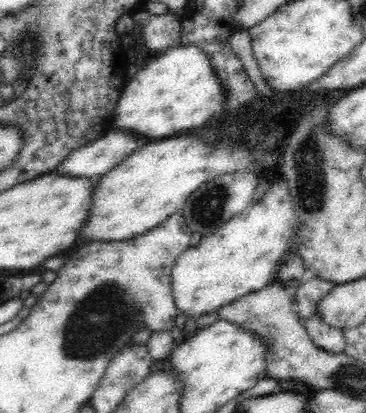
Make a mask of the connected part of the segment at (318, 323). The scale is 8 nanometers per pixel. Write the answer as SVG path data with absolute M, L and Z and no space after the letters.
M314 315L311 318L303 319L301 322L308 331L311 340L322 350L328 353L342 353L346 342L341 328L332 328L319 317Z

